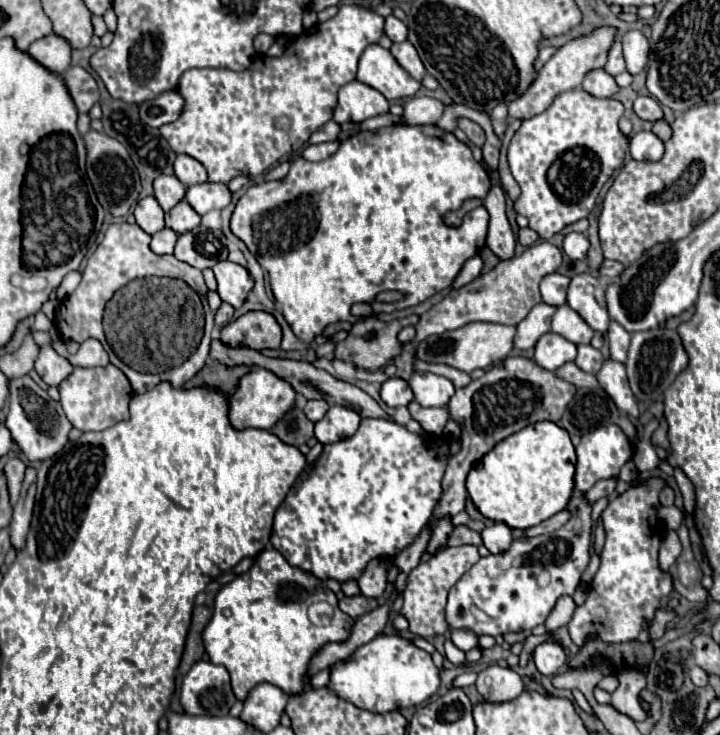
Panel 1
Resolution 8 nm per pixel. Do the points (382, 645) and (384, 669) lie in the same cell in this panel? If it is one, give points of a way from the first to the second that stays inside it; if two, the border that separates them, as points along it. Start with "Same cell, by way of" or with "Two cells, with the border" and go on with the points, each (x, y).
Same cell, by way of (383, 657)

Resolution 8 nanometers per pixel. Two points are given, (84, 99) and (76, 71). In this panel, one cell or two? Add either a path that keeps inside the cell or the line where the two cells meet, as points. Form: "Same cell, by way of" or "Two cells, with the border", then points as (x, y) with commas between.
Same cell, by way of (76, 88)

